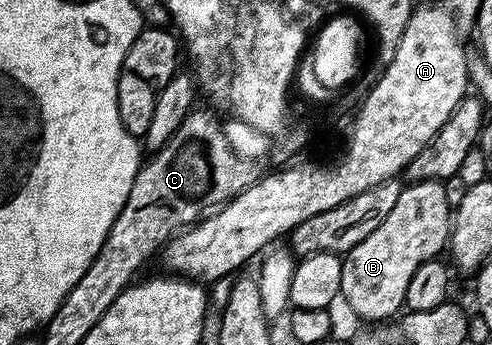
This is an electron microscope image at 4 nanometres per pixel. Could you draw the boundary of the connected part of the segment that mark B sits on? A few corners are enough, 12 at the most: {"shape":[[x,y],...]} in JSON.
{"shape":[[442,181],[404,184],[381,227],[343,257],[342,300],[383,323],[446,250]]}

